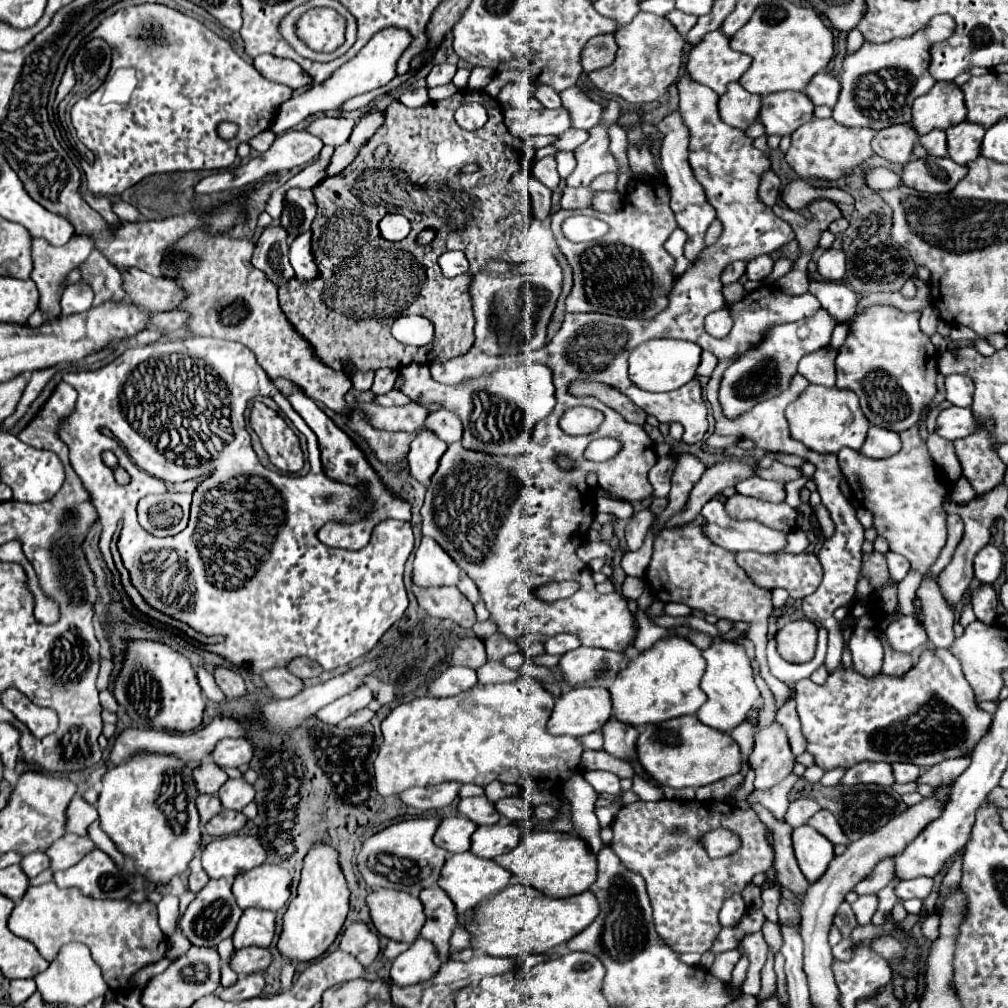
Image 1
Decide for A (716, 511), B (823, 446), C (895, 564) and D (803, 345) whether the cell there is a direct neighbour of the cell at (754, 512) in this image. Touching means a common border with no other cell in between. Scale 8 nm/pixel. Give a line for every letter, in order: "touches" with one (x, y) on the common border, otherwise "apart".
A: touches (751, 519)
B: apart
C: apart
D: apart

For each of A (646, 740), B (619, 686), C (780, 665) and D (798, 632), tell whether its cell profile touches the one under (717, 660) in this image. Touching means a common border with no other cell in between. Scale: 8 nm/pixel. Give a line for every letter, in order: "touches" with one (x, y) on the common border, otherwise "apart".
A: touches (709, 725)
B: touches (700, 681)
C: apart
D: apart

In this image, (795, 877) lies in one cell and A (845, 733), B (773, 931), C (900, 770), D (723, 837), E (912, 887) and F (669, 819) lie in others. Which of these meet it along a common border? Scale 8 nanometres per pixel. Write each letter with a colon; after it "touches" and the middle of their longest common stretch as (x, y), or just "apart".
A: apart
B: apart
C: apart
D: apart
E: apart
F: touches (758, 816)

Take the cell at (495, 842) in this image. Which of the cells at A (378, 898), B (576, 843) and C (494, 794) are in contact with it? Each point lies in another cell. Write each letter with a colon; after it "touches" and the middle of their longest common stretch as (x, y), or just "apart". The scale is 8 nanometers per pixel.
A: apart
B: touches (510, 849)
C: apart

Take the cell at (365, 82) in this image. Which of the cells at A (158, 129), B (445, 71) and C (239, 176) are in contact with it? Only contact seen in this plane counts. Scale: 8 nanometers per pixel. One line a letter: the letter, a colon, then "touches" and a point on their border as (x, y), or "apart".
A: touches (277, 110)
B: apart
C: touches (285, 131)

